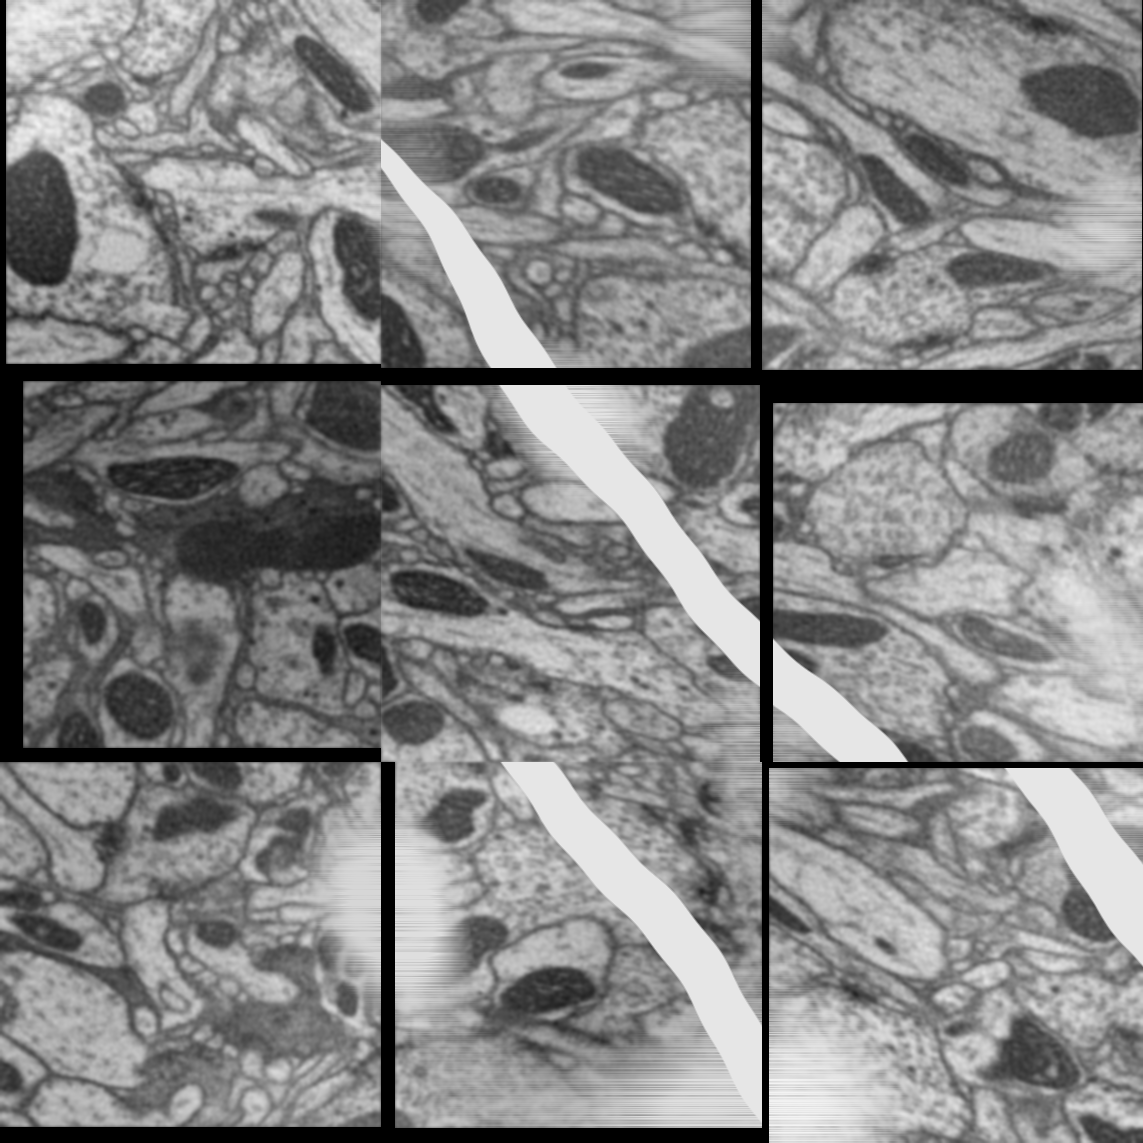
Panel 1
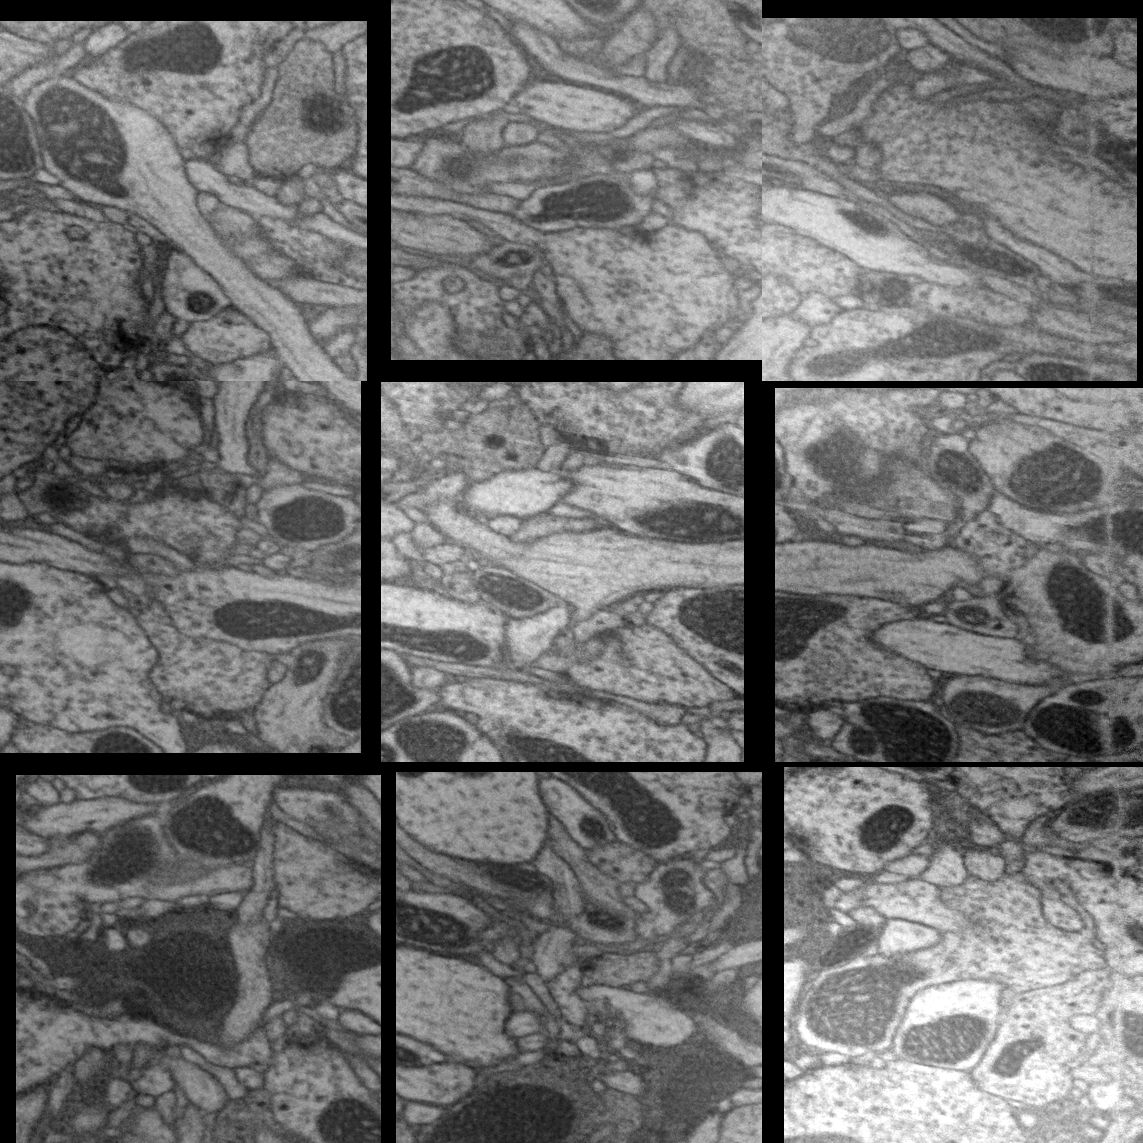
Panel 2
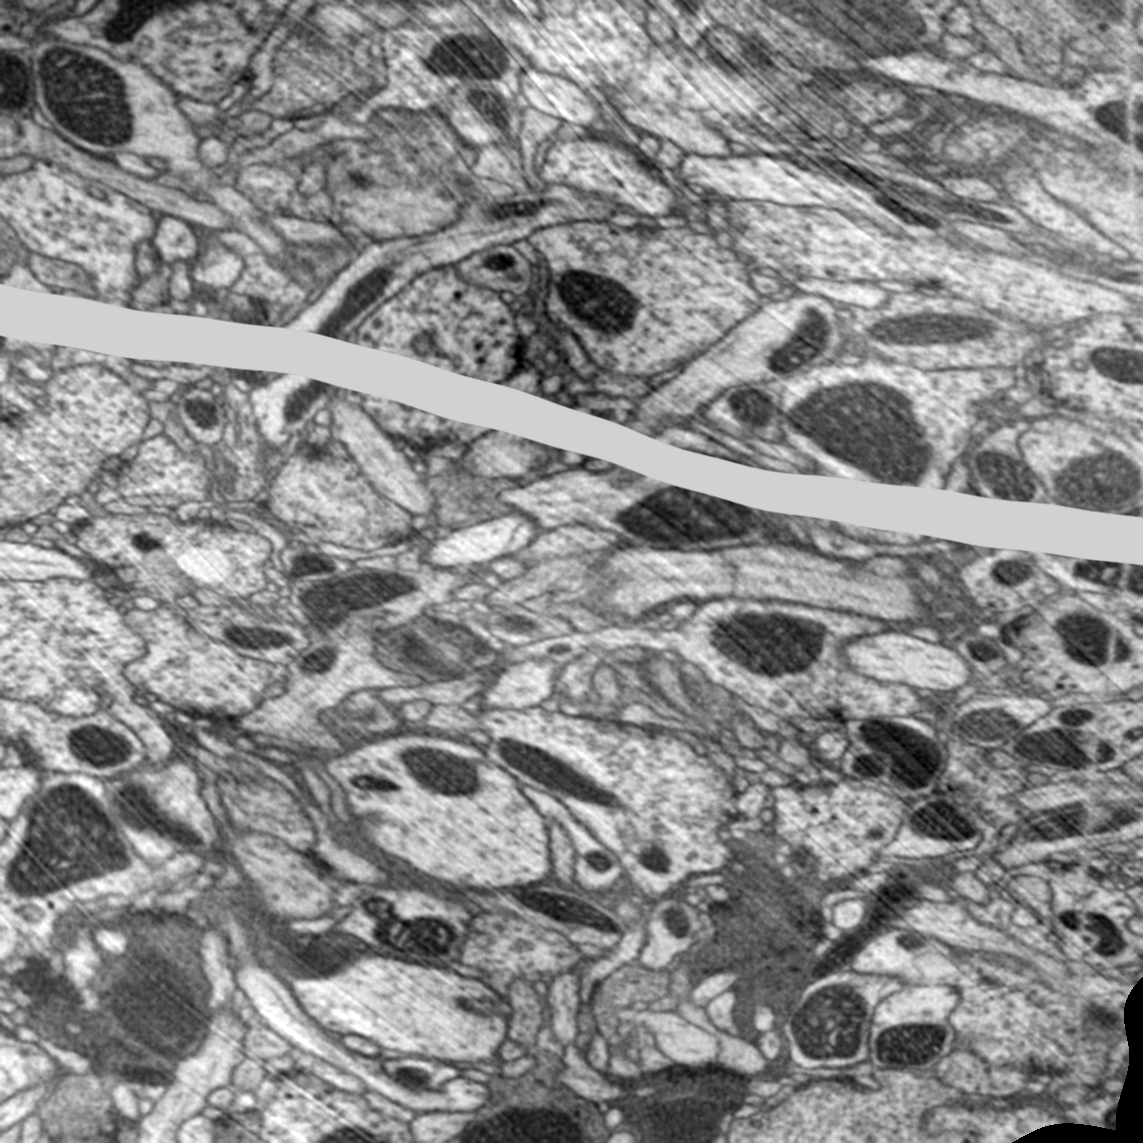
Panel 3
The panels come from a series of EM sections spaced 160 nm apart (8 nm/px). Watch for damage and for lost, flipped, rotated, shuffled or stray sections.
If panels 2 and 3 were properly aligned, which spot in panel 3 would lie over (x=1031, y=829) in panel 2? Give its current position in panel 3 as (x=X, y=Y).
(x=1001, y=836)

